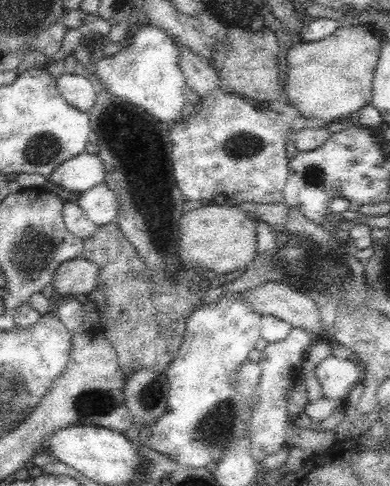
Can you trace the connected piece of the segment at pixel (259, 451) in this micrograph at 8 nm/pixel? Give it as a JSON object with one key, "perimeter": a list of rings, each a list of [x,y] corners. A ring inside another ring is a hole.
{"perimeter":[[[291,328],[284,340],[268,343],[261,350],[259,367],[262,370],[260,384],[256,388],[256,408],[251,412],[249,421],[250,439],[252,439],[252,456],[259,464],[272,454],[280,451],[286,444],[286,428],[290,424],[290,416],[286,410],[286,390],[296,382],[298,366],[302,362],[302,354],[314,343],[314,336],[302,328]]]}

